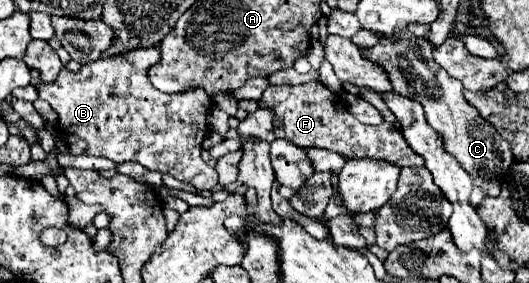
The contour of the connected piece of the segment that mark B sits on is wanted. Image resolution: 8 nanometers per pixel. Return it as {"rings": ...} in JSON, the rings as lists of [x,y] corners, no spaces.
{"rings":[[[139,48],[119,56],[101,58],[91,64],[83,64],[81,70],[69,72],[61,70],[57,80],[51,84],[39,84],[39,98],[47,100],[51,108],[59,114],[59,132],[63,136],[73,134],[79,140],[87,142],[85,154],[103,156],[119,162],[139,162],[147,170],[155,170],[161,174],[171,174],[181,182],[193,184],[197,190],[211,190],[217,186],[217,172],[201,160],[201,142],[209,132],[207,114],[211,110],[211,96],[203,92],[203,88],[189,88],[179,94],[163,94],[159,92],[151,80],[147,80],[147,72],[151,66],[159,62],[159,48]]]}

